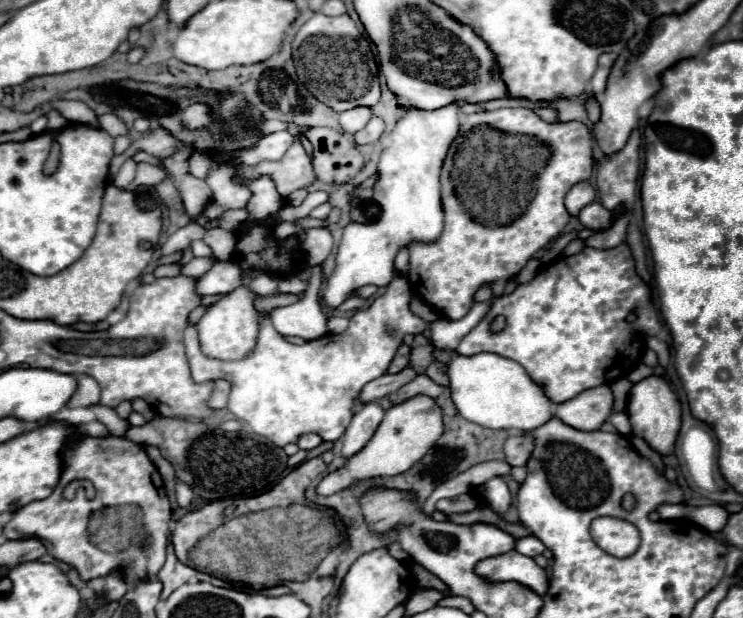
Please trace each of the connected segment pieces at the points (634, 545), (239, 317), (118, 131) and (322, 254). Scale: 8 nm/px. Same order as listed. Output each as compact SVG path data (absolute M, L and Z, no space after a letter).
M596 517L590 523L594 543L614 557L630 557L640 545L640 533L630 521L616 517Z
M238 287L232 293L224 295L222 301L210 305L206 315L198 321L200 345L208 357L236 361L246 357L254 349L258 335L258 311L252 305L254 297L256 293L252 293L248 287Z
M102 115L98 117L100 121L100 127L110 133L112 137L118 137L118 135L128 135L128 127L122 125L122 121L116 117L116 115Z
M318 227L312 229L312 235L308 231L304 243L302 243L302 251L306 255L308 265L322 265L326 261L326 257L332 251L332 235L326 227Z

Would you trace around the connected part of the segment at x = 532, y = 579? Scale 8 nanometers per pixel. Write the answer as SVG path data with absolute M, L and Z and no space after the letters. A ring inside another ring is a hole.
M508 551L500 557L492 557L482 561L482 575L488 581L500 583L500 581L516 581L538 595L544 595L550 581L546 569L538 567L532 557L524 557L518 551Z

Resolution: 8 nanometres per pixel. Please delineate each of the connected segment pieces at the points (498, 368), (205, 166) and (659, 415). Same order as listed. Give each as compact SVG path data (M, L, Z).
M434 349L436 361L448 363L452 401L456 403L462 417L472 423L490 429L516 429L528 433L530 429L538 429L554 417L552 401L546 397L544 389L534 383L526 369L512 359L494 355L494 353L478 353L472 357L458 355L456 351L440 351Z
M196 149L188 163L190 163L190 173L192 173L194 177L198 177L198 179L206 177L206 173L208 173L210 167L218 167L216 159L208 157L208 151L202 151L202 149Z
M652 375L632 387L630 401L628 401L628 417L632 423L632 431L634 435L642 437L656 453L670 455L674 451L674 443L680 431L680 415L682 415L680 401L662 377Z

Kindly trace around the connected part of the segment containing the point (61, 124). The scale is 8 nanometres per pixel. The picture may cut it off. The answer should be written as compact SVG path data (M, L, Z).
M48 111L46 113L46 117L48 117L48 133L52 133L52 135L56 135L56 133L60 133L64 127L68 127L70 125L70 121L68 119L64 119L58 111Z

